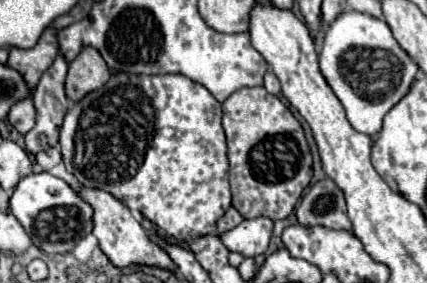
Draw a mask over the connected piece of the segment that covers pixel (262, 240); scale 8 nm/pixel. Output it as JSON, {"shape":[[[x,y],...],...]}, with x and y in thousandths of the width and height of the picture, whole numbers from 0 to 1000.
{"shape":[[[632,770],[571,777],[553,806],[525,820],[515,834],[515,848],[539,890],[557,890],[571,912],[595,912],[628,883],[637,799],[642,799],[642,784]]]}

